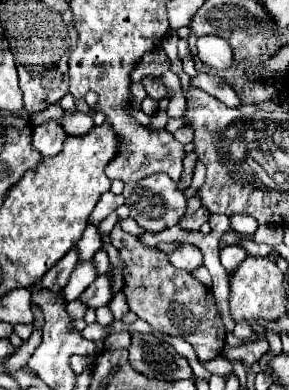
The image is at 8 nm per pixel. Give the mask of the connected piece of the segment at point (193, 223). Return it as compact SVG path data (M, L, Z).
M200 208L194 216L184 216L182 222L180 222L180 226L186 228L186 230L200 230L200 226L202 226L208 218L210 218L208 210L206 210L206 208Z

